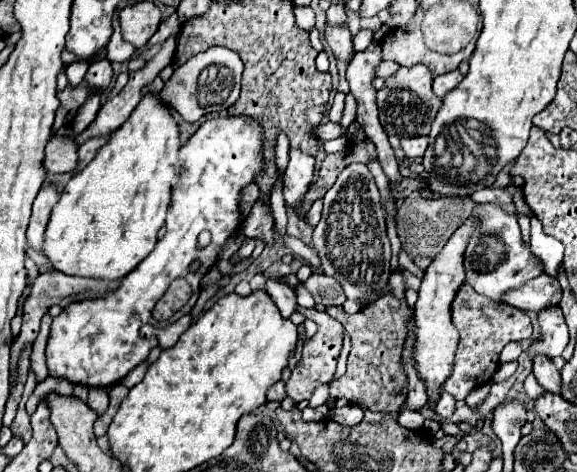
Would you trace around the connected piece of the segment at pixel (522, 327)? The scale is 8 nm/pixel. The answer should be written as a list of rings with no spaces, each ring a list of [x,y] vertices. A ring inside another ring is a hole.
[[[469,284],[459,288],[459,296],[451,304],[451,320],[459,332],[459,346],[455,352],[455,364],[451,376],[441,384],[441,390],[449,392],[455,400],[465,400],[465,396],[483,384],[489,384],[497,366],[499,366],[499,352],[505,344],[513,340],[525,340],[531,336],[533,326],[525,312],[515,306],[505,306],[497,302],[489,302],[489,298],[477,294]]]

